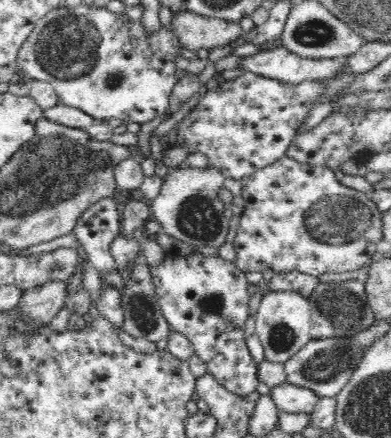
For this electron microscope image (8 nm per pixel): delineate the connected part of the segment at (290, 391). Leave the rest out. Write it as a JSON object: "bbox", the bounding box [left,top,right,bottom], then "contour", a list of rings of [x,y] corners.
{"bbox":[270,383,319,417],"contour":[[[290,383],[272,386],[270,389],[271,398],[284,416],[299,413],[308,417],[319,400],[319,396],[309,388]]]}

